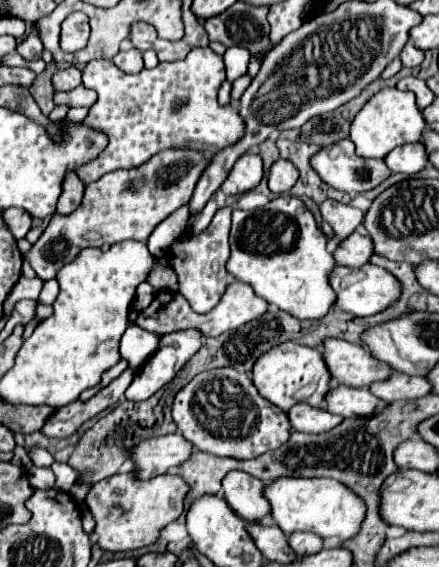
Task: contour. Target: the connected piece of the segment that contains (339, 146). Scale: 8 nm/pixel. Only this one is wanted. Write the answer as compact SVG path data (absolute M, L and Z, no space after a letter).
M341 140L333 146L323 148L319 154L315 154L311 158L311 166L315 168L315 172L321 176L321 180L325 184L329 184L335 190L347 192L347 194L369 192L391 176L391 170L387 168L387 164L383 160L361 160L361 156L355 154L355 146L351 140Z

